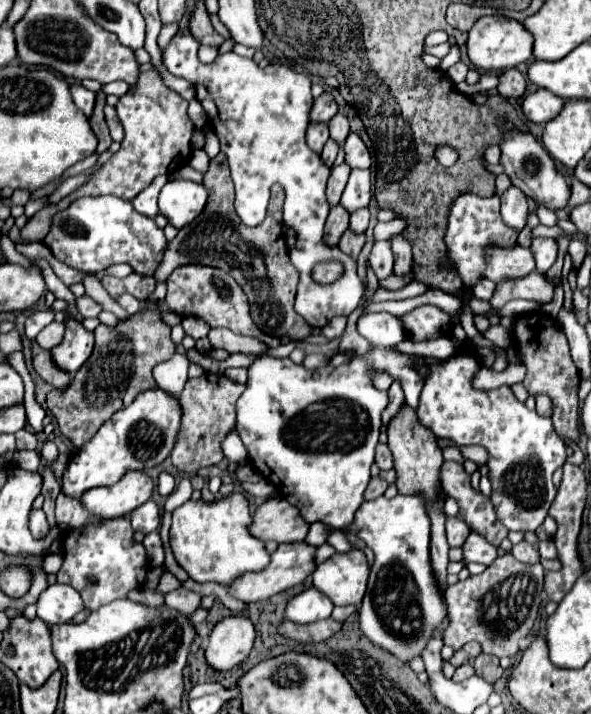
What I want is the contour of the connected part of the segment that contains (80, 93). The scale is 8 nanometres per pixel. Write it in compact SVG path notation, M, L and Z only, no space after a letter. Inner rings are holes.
M74 83L70 87L70 93L74 97L74 103L78 105L80 111L84 111L84 115L90 115L92 109L94 109L94 99L96 99L96 93L84 89L80 83Z

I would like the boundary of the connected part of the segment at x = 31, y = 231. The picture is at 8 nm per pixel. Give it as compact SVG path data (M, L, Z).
M150 69L146 73L140 73L134 89L130 89L126 95L120 97L116 111L120 117L120 123L124 127L124 141L122 147L106 161L90 179L88 185L82 189L74 191L72 195L64 197L58 205L48 205L40 209L22 229L22 237L30 241L42 241L46 233L50 231L50 217L54 217L56 211L66 209L72 201L80 197L96 197L96 195L116 195L126 201L132 201L142 189L146 189L156 175L168 175L180 169L190 161L192 155L192 133L194 133L194 123L190 121L188 113L188 101L184 101L178 93L168 89L160 75Z

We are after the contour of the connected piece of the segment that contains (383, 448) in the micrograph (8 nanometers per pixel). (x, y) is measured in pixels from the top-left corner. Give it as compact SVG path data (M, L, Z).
M378 443L378 447L376 447L376 465L382 471L388 471L394 467L394 459L392 459L392 453L386 443Z

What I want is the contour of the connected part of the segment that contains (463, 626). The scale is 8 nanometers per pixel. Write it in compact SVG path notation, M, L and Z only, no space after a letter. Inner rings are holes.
M508 553L498 557L484 573L450 585L446 591L450 627L444 633L444 643L460 649L470 641L478 641L484 653L496 657L516 655L520 637L530 633L538 617L544 593L544 573L546 569L542 563L526 565Z

